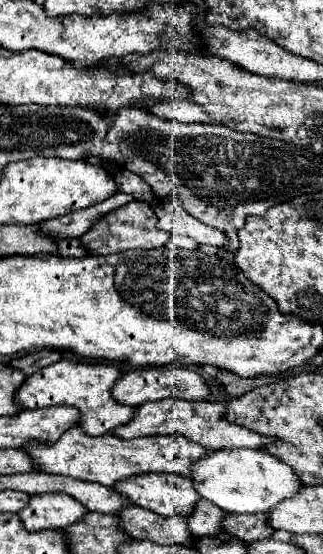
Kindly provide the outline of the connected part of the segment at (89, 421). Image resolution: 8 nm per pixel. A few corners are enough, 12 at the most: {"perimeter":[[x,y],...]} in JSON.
{"perimeter":[[60,360],[26,378],[16,400],[30,410],[74,406],[90,436],[128,424],[112,364]]}

